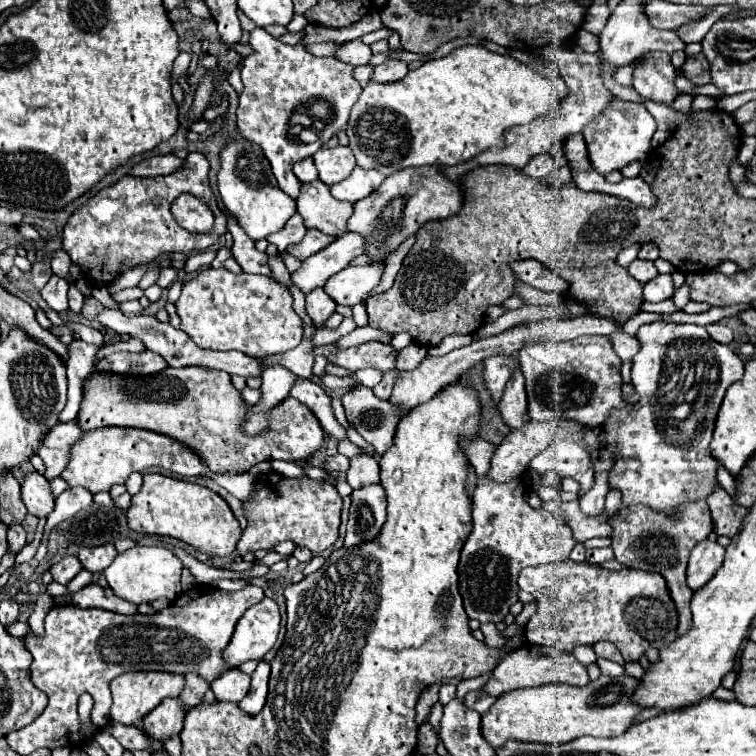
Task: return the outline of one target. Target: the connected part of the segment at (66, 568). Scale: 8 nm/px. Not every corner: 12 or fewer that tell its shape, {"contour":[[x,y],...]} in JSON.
{"contour":[[66,556],[50,568],[58,584],[68,584],[80,570],[78,556]]}

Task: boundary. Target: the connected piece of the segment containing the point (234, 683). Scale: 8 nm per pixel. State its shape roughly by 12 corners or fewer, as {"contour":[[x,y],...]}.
{"contour":[[242,670],[226,672],[212,684],[216,700],[240,702],[250,688]]}

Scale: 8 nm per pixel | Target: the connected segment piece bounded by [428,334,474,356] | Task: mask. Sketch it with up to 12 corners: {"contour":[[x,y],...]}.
{"contour":[[450,334],[428,348],[428,356],[444,356],[474,342],[474,334]]}

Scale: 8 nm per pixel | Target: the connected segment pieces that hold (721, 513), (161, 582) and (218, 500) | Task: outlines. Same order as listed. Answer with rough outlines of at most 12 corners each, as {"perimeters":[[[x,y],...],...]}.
{"perimeters":[[[724,488],[708,502],[716,534],[732,538],[748,510]],[[134,546],[102,572],[134,604],[180,596],[182,562]],[[144,474],[134,532],[228,556],[242,536],[206,486]]]}

